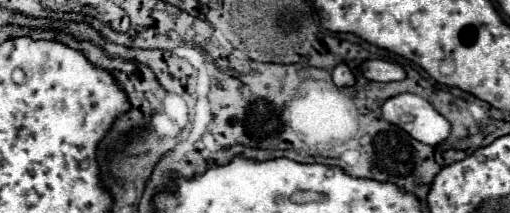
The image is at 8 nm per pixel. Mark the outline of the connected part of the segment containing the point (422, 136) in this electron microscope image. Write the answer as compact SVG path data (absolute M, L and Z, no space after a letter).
M416 94L388 98L382 104L382 118L406 130L422 144L438 144L450 134L450 122Z

